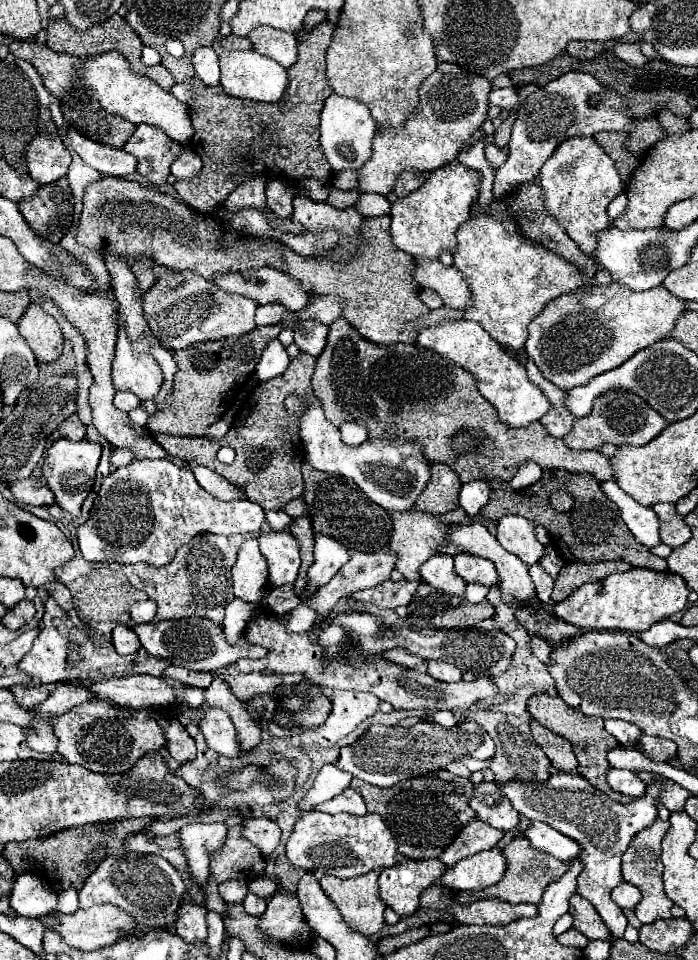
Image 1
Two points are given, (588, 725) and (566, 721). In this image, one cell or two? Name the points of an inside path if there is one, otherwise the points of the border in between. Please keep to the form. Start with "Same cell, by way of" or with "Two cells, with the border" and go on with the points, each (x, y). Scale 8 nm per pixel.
Same cell, by way of (577, 721)

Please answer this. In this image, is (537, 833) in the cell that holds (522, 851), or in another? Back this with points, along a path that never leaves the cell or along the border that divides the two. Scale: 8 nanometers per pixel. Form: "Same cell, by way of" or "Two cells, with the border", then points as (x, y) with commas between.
Two cells, with the border (522, 834), (528, 838), (534, 848), (547, 852), (549, 855), (560, 860), (560, 862), (569, 865)

